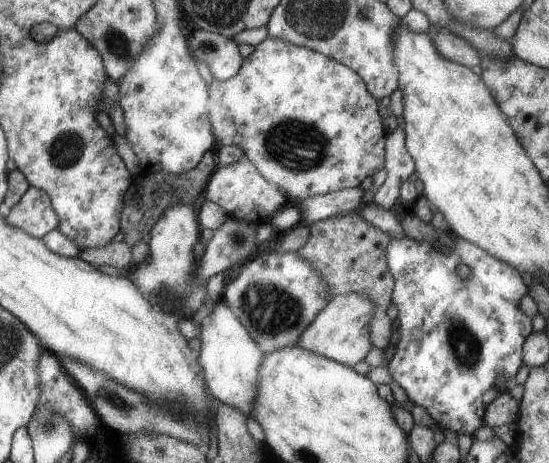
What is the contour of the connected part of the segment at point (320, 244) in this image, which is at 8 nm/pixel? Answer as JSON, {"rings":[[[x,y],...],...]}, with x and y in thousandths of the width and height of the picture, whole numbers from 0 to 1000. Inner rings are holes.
{"rings":[[[654,456],[628,467],[594,471],[565,490],[565,512],[545,546],[559,559],[594,605],[605,639],[632,633],[667,635],[679,652],[679,687],[672,695],[672,721],[679,747],[701,756],[712,739],[712,691],[701,678],[712,652],[716,592],[707,575],[703,538],[714,514],[692,492],[672,484]]]}

